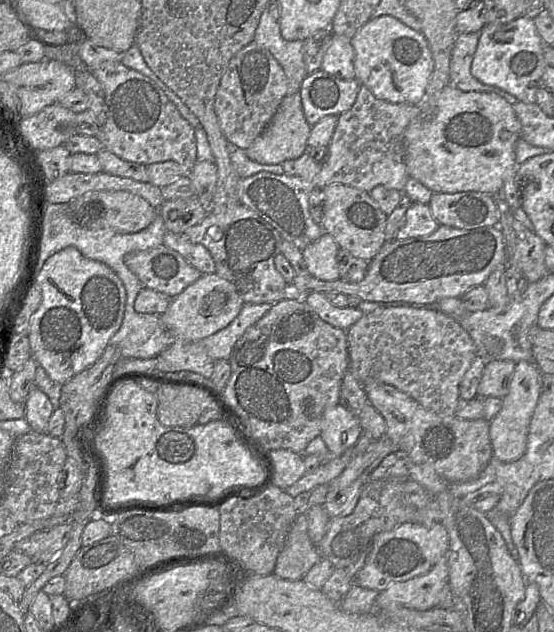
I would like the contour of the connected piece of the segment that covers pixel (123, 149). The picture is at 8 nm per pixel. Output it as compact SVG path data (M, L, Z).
M104 62L92 72L105 92L107 120L99 128L97 134L97 138L102 142L104 149L123 160L144 166L171 160L184 166L189 171L192 170L197 157L195 129L181 116L176 106L156 83L143 74L126 67L122 62Z

